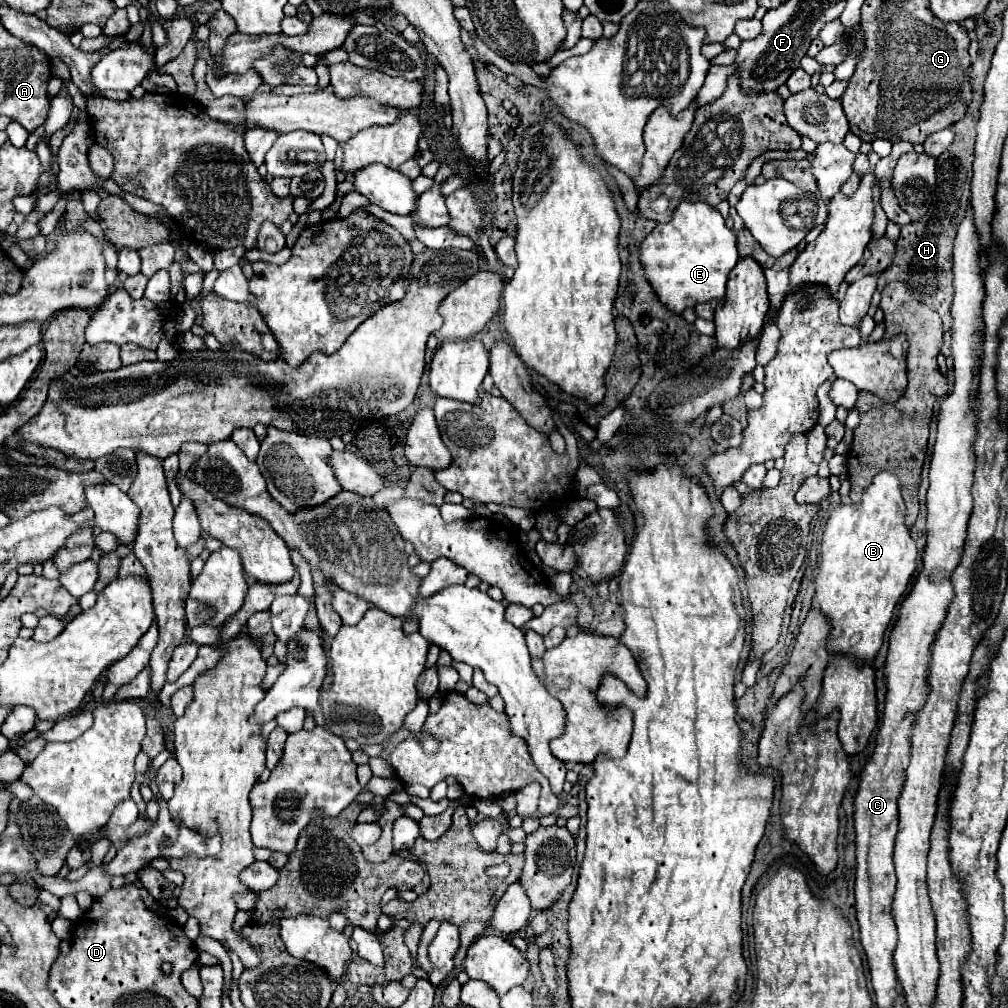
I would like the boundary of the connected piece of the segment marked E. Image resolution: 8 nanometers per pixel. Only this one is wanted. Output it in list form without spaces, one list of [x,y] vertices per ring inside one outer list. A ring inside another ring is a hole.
[[[682,201],[668,223],[660,223],[640,243],[640,263],[646,281],[654,289],[658,301],[672,313],[682,315],[686,307],[710,299],[722,299],[726,279],[738,261],[736,235],[726,227],[722,215],[706,203]]]

